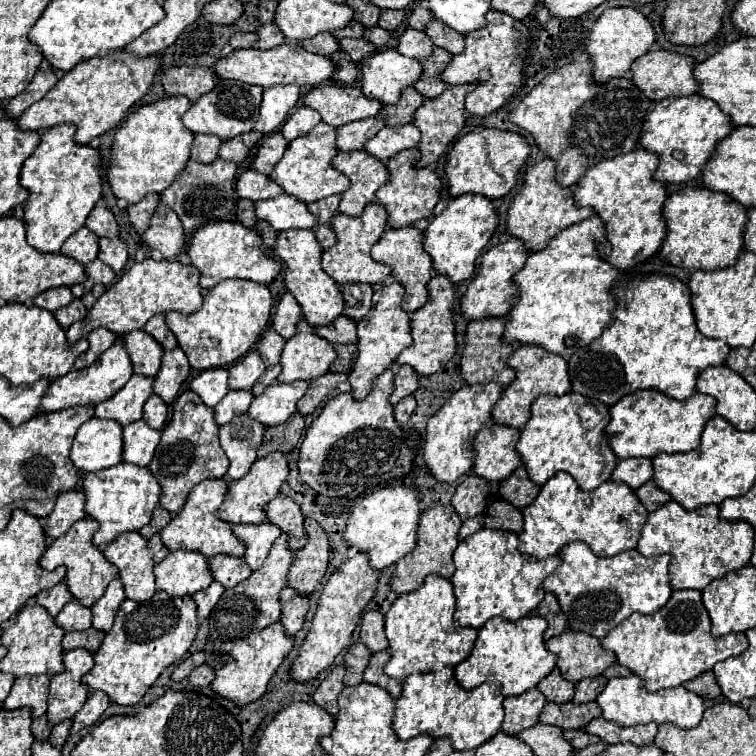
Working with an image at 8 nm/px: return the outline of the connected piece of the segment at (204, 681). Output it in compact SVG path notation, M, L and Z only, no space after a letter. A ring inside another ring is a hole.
M202 664L202 666L198 666L198 668L188 676L188 684L190 684L192 688L208 686L208 684L212 682L212 678L214 678L214 672L216 672L216 670L212 670L208 664Z

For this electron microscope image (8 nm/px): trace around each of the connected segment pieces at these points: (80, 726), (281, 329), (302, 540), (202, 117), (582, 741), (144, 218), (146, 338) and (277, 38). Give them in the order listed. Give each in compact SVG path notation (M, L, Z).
M92 692L88 702L84 704L84 708L74 716L74 724L72 724L72 730L74 732L80 732L92 724L98 722L98 718L104 714L104 710L110 706L110 698L108 694L104 692Z
M286 292L278 304L278 310L274 314L274 322L272 326L276 328L276 332L284 338L292 338L298 330L298 322L302 320L302 310L300 304L296 302L296 298L292 298L290 292Z
M278 494L266 506L266 514L268 514L268 520L272 524L280 526L282 532L290 534L292 550L300 550L300 548L306 546L308 534L304 532L304 514L302 514L300 506L292 498L288 498L284 494Z
M220 80L212 92L204 94L204 98L200 98L190 106L190 110L182 116L182 122L194 134L214 134L222 140L234 138L238 134L246 134L254 128L260 116L262 92L264 88L250 86L240 80Z
M564 730L564 732L566 732L566 734L564 734L564 738L568 738L568 742L570 742L576 750L580 750L580 748L586 748L586 746L590 746L590 744L600 742L600 738L598 738L598 736L588 734L586 730Z
M148 194L144 200L140 200L138 204L128 206L128 214L130 214L130 222L134 224L138 234L144 234L150 226L152 216L156 214L156 206L160 204L160 194Z
M134 330L134 332L126 334L124 340L126 340L126 348L130 354L134 372L154 378L160 372L164 348L160 344L156 344L150 338L150 334L146 334L144 330Z
M264 24L264 26L258 28L256 34L260 36L260 40L258 40L255 48L260 50L272 49L286 40L276 24Z

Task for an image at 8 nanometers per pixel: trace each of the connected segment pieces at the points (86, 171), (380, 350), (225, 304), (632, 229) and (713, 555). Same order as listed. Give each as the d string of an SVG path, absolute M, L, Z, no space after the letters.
M58 124L54 128L44 130L40 146L34 150L30 158L26 158L20 172L20 182L24 184L24 188L30 190L30 196L24 206L24 222L28 226L26 238L40 252L60 252L64 240L84 226L94 204L102 198L102 172L104 172L102 154L98 148L92 148L90 144L78 144L74 140L74 134L76 134L74 124Z
M392 282L382 286L372 296L372 310L358 322L358 358L350 372L350 388L356 400L364 400L370 390L372 382L400 356L400 352L412 344L412 320L410 314L402 308L404 286L400 282Z
M252 280L220 282L204 294L204 306L198 312L182 314L168 312L166 324L178 338L180 348L186 352L188 362L196 370L222 368L244 358L260 340L272 310L272 294L268 286Z
M644 148L604 160L592 166L584 178L574 186L574 200L578 206L592 206L606 222L606 238L612 244L608 262L618 270L630 268L634 262L642 262L658 252L666 238L664 204L668 198L668 186L654 178L660 156Z
M670 500L650 514L636 550L644 556L672 554L672 588L704 590L714 578L720 578L750 562L754 552L754 526L744 520L728 522L720 518L720 508L714 504L698 510L686 510L682 504Z

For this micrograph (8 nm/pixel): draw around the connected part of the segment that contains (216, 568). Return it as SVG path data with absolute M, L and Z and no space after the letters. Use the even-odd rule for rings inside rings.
M218 554L210 562L210 570L214 574L214 580L218 580L224 588L232 588L238 582L246 580L252 570L246 564L246 560L242 556L228 556L228 554Z

